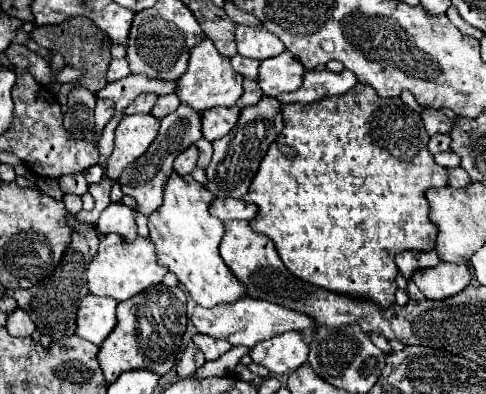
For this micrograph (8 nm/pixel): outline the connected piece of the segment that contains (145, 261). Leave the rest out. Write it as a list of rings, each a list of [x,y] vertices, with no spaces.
[[[107,234],[101,238],[99,252],[93,258],[93,262],[89,264],[87,284],[89,284],[91,294],[111,296],[111,298],[121,302],[121,300],[129,300],[131,296],[143,292],[149,286],[161,284],[165,274],[167,274],[167,268],[157,262],[155,246],[149,238],[139,236],[133,244],[125,244],[125,240],[121,240],[121,236]]]

